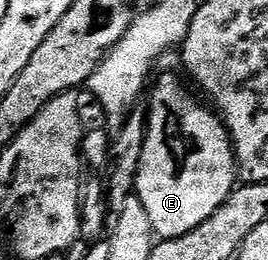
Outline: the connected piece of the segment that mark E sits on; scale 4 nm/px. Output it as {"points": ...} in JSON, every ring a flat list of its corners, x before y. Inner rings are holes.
{"points":[[163,77,153,89,154,85,151,106,145,109,147,134,135,193,149,215,154,236,168,241,201,227,236,188,235,148,219,114,206,104,198,105,177,78]]}

